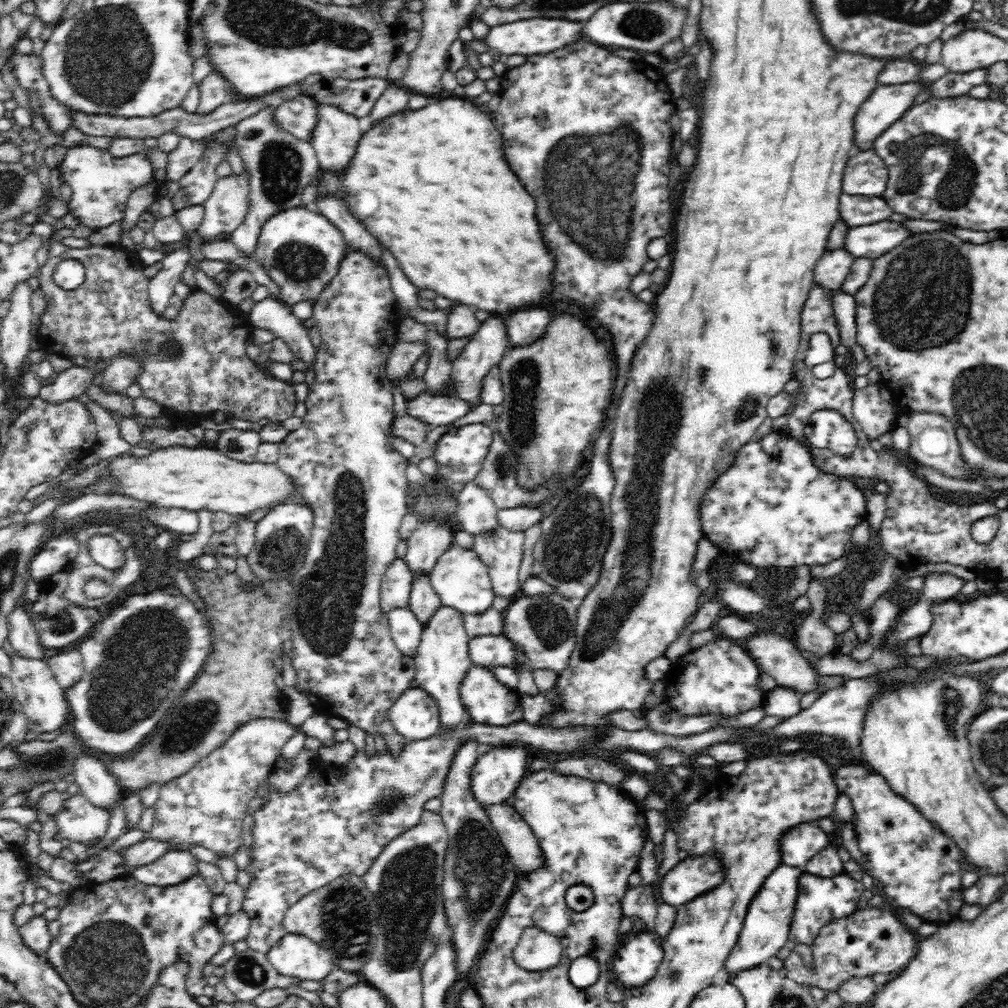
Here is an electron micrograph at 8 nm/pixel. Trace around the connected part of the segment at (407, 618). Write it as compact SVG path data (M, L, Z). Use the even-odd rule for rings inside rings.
M408 606L392 608L385 614L394 644L408 656L414 657L422 635L423 625Z

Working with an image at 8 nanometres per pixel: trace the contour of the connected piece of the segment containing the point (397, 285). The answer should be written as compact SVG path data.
M383 248L381 259L388 269L390 285L392 286L392 292L394 292L400 314L405 316L408 314L408 317L419 323L434 324L438 332L446 337L447 331L445 324L447 323L448 311L438 308L433 310L423 308L419 304L416 295L419 288L410 283L392 254L385 248Z

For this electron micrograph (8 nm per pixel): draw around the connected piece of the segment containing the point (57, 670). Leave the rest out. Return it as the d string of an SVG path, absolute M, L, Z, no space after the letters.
M72 650L46 660L60 687L66 690L76 684L85 673L81 652Z

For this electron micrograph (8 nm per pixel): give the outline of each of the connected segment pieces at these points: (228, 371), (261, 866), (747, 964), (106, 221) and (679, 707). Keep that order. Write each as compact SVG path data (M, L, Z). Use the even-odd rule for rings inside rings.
M51 239L49 250L48 260L36 274L39 288L47 301L38 330L40 344L46 352L56 353L71 360L83 357L92 361L102 357L110 364L113 358L121 353L130 353L132 348L136 351L143 348L143 373L137 378L142 396L162 404L167 408L169 417L177 417L185 428L192 423L200 424L203 419L217 411L232 413L240 420L257 423L263 421L282 423L283 420L294 416L294 407L298 402L294 395L295 383L283 382L271 376L250 360L246 347L247 343L252 342L252 328L247 323L247 315L242 311L236 311L238 306L227 304L203 290L195 289L185 298L181 311L174 318L166 318L150 311L149 278L144 275L144 265L136 253L117 245L71 248L54 239ZM68 258L79 260L86 267L84 284L76 290L64 290L58 287L52 278L56 264Z
M470 719L462 720L454 728L444 728L424 740L405 741L400 752L396 754L387 750L383 756L377 753L374 756L366 756L364 751L351 749L349 762L342 766L325 764L318 757L302 784L292 792L278 792L272 787L266 804L252 811L246 822L250 834L254 837L249 854L250 865L246 868L250 875L250 886L244 891L244 900L240 908L250 919L250 928L245 938L248 949L266 955L266 952L272 946L276 946L280 938L287 933L282 914L285 914L289 906L308 892L330 884L342 874L366 874L381 852L388 844L392 844L392 840L400 838L404 832L420 824L420 819L426 811L424 804L428 800L431 802L431 798L440 798L452 761L465 742L474 741L496 747L502 744L531 744L538 749L543 748L552 752L570 752L578 744L582 744L586 736L590 736L590 733L584 727L556 730L546 726L534 726L524 720L506 726L492 726Z
M781 864L770 872L770 876L762 882L758 892L752 896L750 904L746 908L746 916L743 926L738 934L736 946L730 950L724 969L719 975L719 980L731 983L735 976L742 971L766 964L768 958L776 956L780 948L786 946L788 942L788 932L790 922L792 922L792 912L796 904L796 880L802 870Z
M90 145L67 148L66 157L58 168L63 182L72 189L68 213L78 219L80 224L95 230L122 221L130 213L127 200L132 192L156 180L154 166L146 154L143 150L139 154L117 158L112 157L107 150Z
M721 637L698 648L692 648L690 654L672 661L665 676L664 702L674 710L686 716L723 714L736 716L752 708L760 708L766 699L766 692L760 689L759 664L750 656L742 641Z

